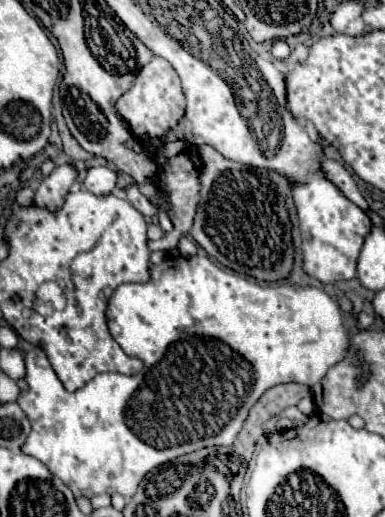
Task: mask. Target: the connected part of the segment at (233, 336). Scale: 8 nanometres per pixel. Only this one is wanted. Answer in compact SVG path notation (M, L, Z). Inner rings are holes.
M176 255L176 257L172 257L172 263L152 265L150 267L150 279L146 283L124 283L124 285L120 285L110 297L106 317L108 317L108 329L110 329L112 337L118 341L120 347L138 347L138 359L144 363L140 373L136 373L132 377L126 377L126 375L120 375L120 373L100 373L90 383L86 383L82 389L70 393L70 391L64 389L62 381L54 373L44 351L40 347L34 347L24 357L24 361L26 361L26 377L24 379L28 383L28 389L20 391L20 397L16 401L20 405L20 409L26 413L30 425L32 425L30 435L22 445L22 453L42 461L54 477L62 479L64 485L68 485L72 489L76 499L80 499L80 497L92 499L92 497L102 495L102 493L108 493L108 495L120 493L126 499L130 499L136 493L136 487L140 485L144 475L150 473L152 469L160 467L162 463L168 463L168 461L172 461L180 455L198 451L202 447L232 445L236 435L240 433L246 417L248 417L248 411L252 409L252 405L256 405L256 401L264 395L266 389L270 389L278 383L290 383L290 381L312 387L326 375L326 371L334 363L338 363L346 355L346 349L348 349L348 331L344 327L340 307L326 291L316 289L316 287L300 289L300 287L288 287L288 285L262 287L254 281L248 281L248 279L242 279L234 273L222 271L208 257L202 257L202 255L196 255L196 257Z

